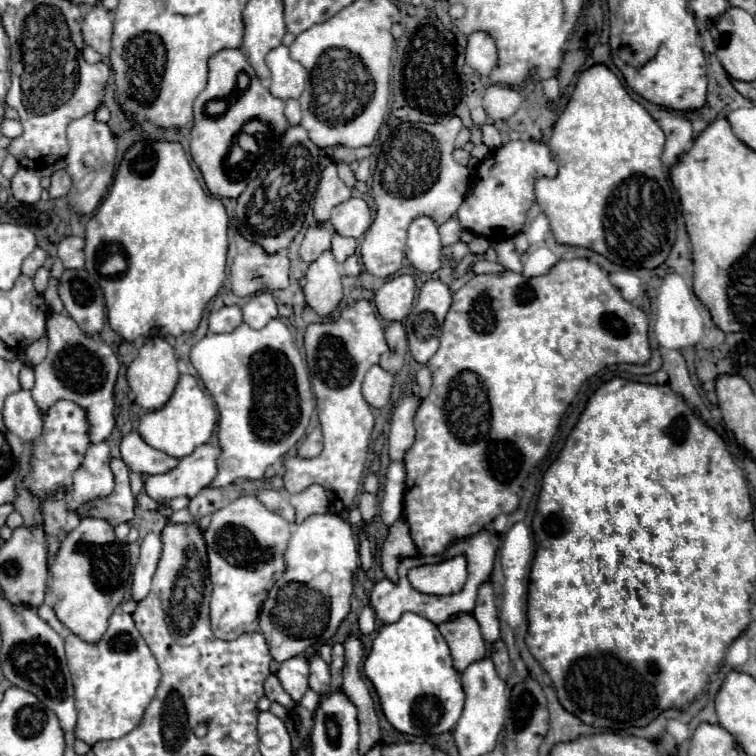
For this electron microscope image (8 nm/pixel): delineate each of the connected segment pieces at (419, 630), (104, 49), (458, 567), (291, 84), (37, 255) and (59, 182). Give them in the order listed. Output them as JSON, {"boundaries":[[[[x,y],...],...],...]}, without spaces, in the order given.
{"boundaries":[[[[404,613],[400,617],[400,621],[384,625],[380,629],[380,633],[376,635],[372,649],[364,661],[364,673],[368,675],[368,679],[372,681],[372,685],[376,687],[376,691],[380,695],[380,703],[382,703],[382,711],[384,711],[386,719],[400,733],[440,735],[444,731],[452,731],[456,721],[462,715],[466,693],[462,687],[460,673],[456,671],[456,667],[452,663],[450,649],[448,649],[444,637],[440,635],[438,627],[416,613]]],[[[94,5],[92,11],[86,15],[82,25],[84,41],[96,49],[100,55],[110,55],[110,41],[112,41],[112,13],[102,5]]],[[[456,555],[456,557],[440,561],[440,563],[420,565],[416,569],[410,569],[408,581],[420,593],[452,595],[452,593],[462,591],[466,577],[468,577],[466,567],[468,567],[466,557]]],[[[280,45],[266,55],[266,63],[272,71],[270,93],[278,99],[298,99],[306,85],[308,71],[288,55],[288,47]]],[[[36,247],[36,249],[26,257],[26,261],[24,261],[24,265],[22,265],[22,273],[28,275],[28,277],[34,277],[34,273],[44,265],[46,257],[48,257],[48,253],[46,253],[44,249]]],[[[64,169],[60,171],[54,171],[52,173],[52,185],[50,185],[50,197],[52,199],[58,199],[58,197],[66,197],[68,191],[72,187],[72,179],[68,177],[68,173]]]]}

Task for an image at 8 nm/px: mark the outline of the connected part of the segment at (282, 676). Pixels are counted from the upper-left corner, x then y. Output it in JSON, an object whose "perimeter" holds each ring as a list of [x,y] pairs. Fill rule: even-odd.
{"perimeter":[[[304,655],[290,657],[276,673],[284,691],[298,703],[308,689],[308,659]]]}

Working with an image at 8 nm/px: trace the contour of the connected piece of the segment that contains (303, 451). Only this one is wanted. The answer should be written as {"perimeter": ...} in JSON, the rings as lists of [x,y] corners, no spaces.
{"perimeter":[[[316,427],[304,441],[302,445],[298,447],[298,457],[302,459],[312,459],[312,457],[318,457],[322,451],[322,433],[320,429]]]}

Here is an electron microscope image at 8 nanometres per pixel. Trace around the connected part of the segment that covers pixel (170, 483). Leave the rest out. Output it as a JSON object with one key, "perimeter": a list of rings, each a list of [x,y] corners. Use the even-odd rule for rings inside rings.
{"perimeter":[[[212,445],[196,447],[188,457],[180,459],[180,465],[176,465],[176,469],[146,477],[144,483],[146,493],[158,503],[176,497],[194,497],[216,477],[218,455],[220,455],[218,447]]]}

